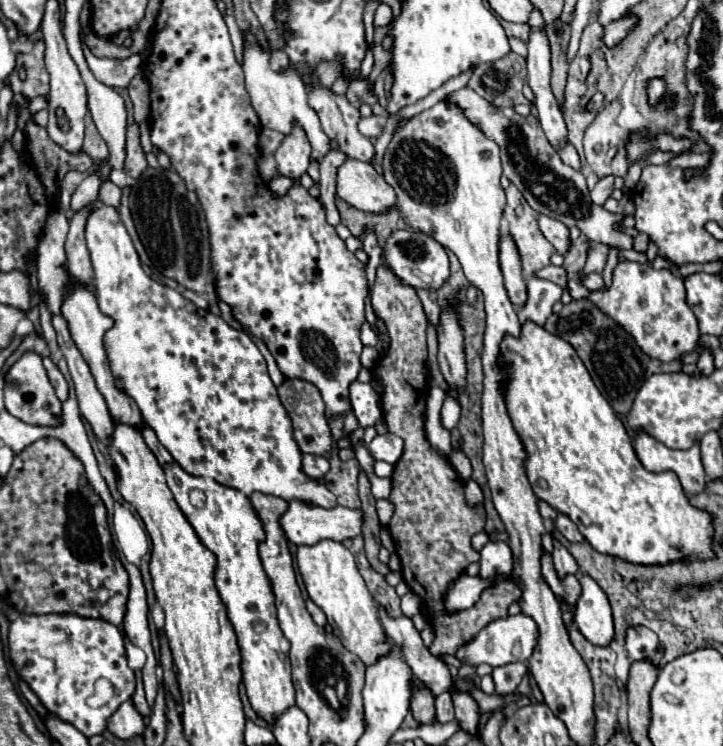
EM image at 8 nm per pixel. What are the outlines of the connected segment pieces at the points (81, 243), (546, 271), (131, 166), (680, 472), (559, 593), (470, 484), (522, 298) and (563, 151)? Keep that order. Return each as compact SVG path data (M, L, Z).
M82 209L72 217L70 231L66 237L66 257L68 257L70 275L76 281L86 283L90 289L94 289L94 285L92 285L92 263L90 263L90 255L88 255L86 239L84 239L86 217L88 217L88 209Z
M548 265L540 271L534 273L534 277L542 277L542 279L548 279L560 287L566 287L566 271L562 267L554 267L554 265Z
M130 125L128 133L126 133L126 173L132 179L138 179L146 169L146 155L142 153L140 147L140 133L138 133L138 125Z
M636 431L634 451L648 471L674 471L688 495L704 491L706 473L700 461L700 443L690 449L668 449L646 431Z
M542 551L542 577L544 581L550 585L552 593L564 601L568 601L570 605L576 603L578 595L580 595L580 583L576 579L576 575L570 577L558 577L558 573L554 573L554 563L552 563L552 555L548 551Z
M474 479L464 481L464 495L466 495L466 501L468 501L470 507L478 507L478 505L484 503L482 489L480 489L480 485Z
M508 235L502 237L502 241L500 241L500 267L502 267L504 285L506 285L510 301L516 307L526 305L526 281L522 277L520 257L518 257L514 241Z
M564 143L562 147L558 147L558 155L560 155L560 159L562 159L566 165L570 165L570 167L574 167L574 169L580 169L578 153L576 153L576 149L574 149L570 143Z

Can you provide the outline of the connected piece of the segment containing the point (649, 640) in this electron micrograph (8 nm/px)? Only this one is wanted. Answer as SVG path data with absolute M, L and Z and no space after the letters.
M632 627L626 631L626 651L632 661L644 661L650 659L652 653L660 651L660 639L654 631L646 627Z

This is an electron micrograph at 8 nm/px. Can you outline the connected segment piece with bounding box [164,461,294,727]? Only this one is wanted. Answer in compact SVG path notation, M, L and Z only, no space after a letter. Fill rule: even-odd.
M176 461L164 465L164 475L178 507L194 527L196 535L216 555L216 587L238 635L244 687L252 709L268 723L268 727L272 727L276 717L294 705L294 687L288 659L290 643L278 625L274 595L258 555L258 543L264 539L262 523L250 499L232 487L224 487L210 477L190 475ZM192 489L200 489L206 495L206 505L202 509L192 507L188 501L188 493Z

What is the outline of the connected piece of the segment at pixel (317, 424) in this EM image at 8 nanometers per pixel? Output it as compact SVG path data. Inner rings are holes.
M286 379L280 387L278 387L278 395L280 401L284 405L284 409L288 411L290 419L292 419L292 429L294 429L294 439L298 443L298 447L306 453L314 453L314 455L322 455L328 457L332 451L332 439L330 439L330 427L328 421L324 417L324 401L320 397L320 391L310 385L308 381L300 381L300 379Z

